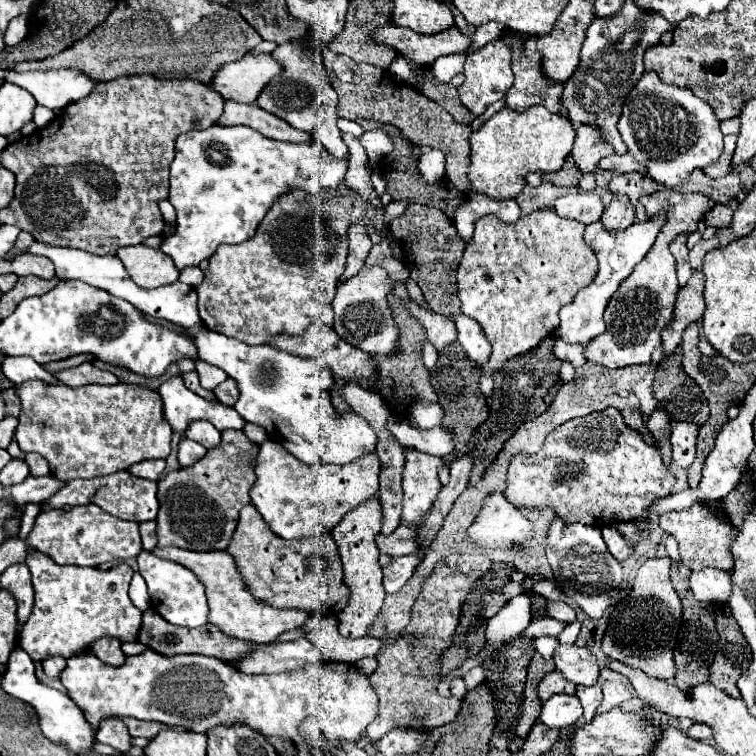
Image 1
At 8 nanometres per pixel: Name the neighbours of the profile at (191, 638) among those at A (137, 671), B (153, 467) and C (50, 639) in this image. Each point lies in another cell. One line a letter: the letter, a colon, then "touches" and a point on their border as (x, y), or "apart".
A: touches (187, 653)
B: apart
C: touches (139, 626)

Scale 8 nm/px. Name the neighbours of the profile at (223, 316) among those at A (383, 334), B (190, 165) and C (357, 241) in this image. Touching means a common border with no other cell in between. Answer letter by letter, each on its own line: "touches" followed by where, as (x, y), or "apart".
A: touches (331, 304)
B: touches (264, 217)
C: touches (346, 253)

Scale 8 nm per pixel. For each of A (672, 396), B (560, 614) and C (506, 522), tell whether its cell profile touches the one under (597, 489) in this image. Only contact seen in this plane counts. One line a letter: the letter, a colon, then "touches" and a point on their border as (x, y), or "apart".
A: apart
B: apart
C: touches (509, 501)

